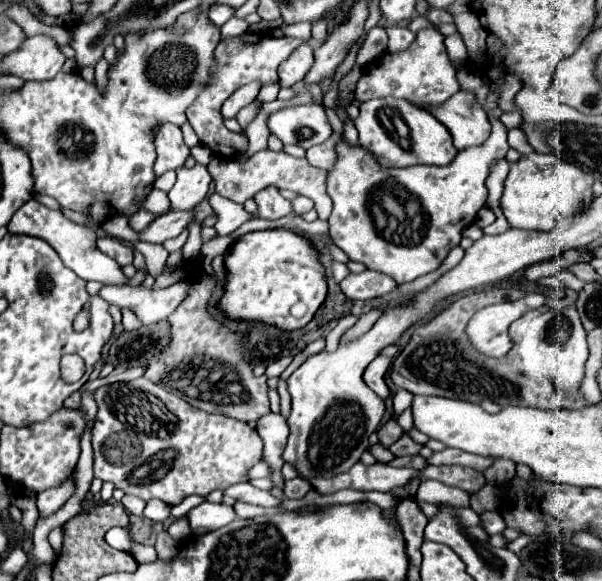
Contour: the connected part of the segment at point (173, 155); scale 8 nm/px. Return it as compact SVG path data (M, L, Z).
M161 124L153 138L157 160L155 160L155 176L165 174L167 170L175 170L185 164L189 156L189 146L183 142L181 128L175 124Z

